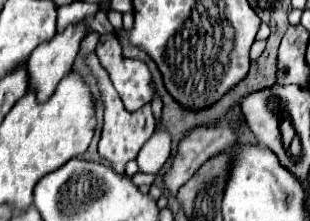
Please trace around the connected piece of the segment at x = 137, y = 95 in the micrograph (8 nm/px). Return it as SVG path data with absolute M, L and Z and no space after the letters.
M114 33L102 35L96 51L128 111L136 111L152 101L148 67L138 59L126 59L122 55L122 45Z

